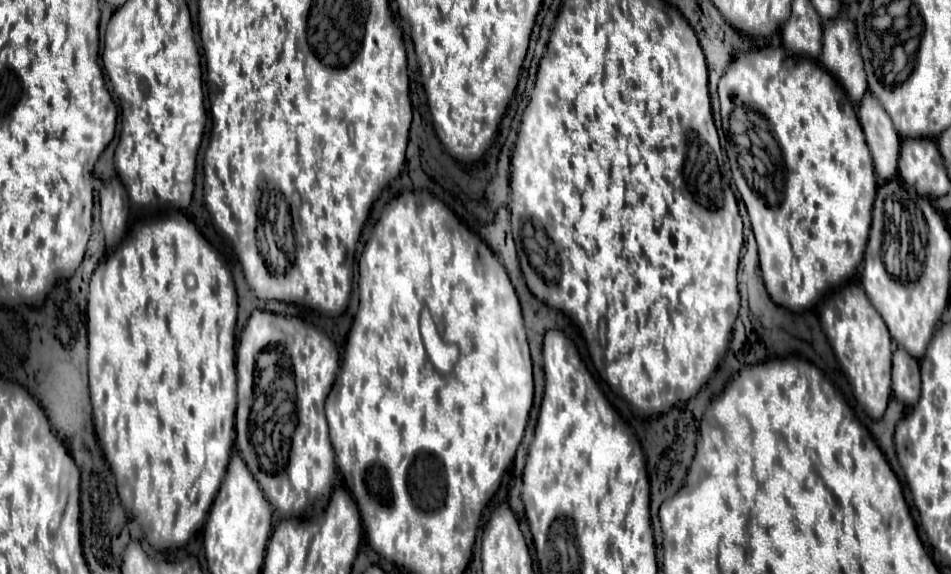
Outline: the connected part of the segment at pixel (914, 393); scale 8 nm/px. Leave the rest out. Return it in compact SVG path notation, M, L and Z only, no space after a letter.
M896 348L892 360L892 390L894 396L906 406L914 406L920 400L920 366L914 356Z

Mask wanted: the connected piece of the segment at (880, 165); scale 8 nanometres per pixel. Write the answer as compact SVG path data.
M870 92L864 94L864 100L858 106L858 118L874 158L876 174L884 180L894 178L898 168L900 136L894 130L894 124L890 116L884 112L880 100L876 100Z

